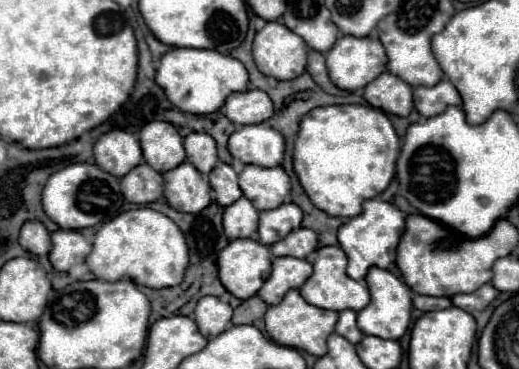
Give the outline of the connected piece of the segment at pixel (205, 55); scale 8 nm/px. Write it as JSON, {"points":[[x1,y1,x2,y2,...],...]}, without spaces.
{"points":[[170,49,158,65,156,83,166,91,170,103,174,103,184,113,208,115,222,107,226,97,236,91,248,89,246,67,224,53,208,49]]}

